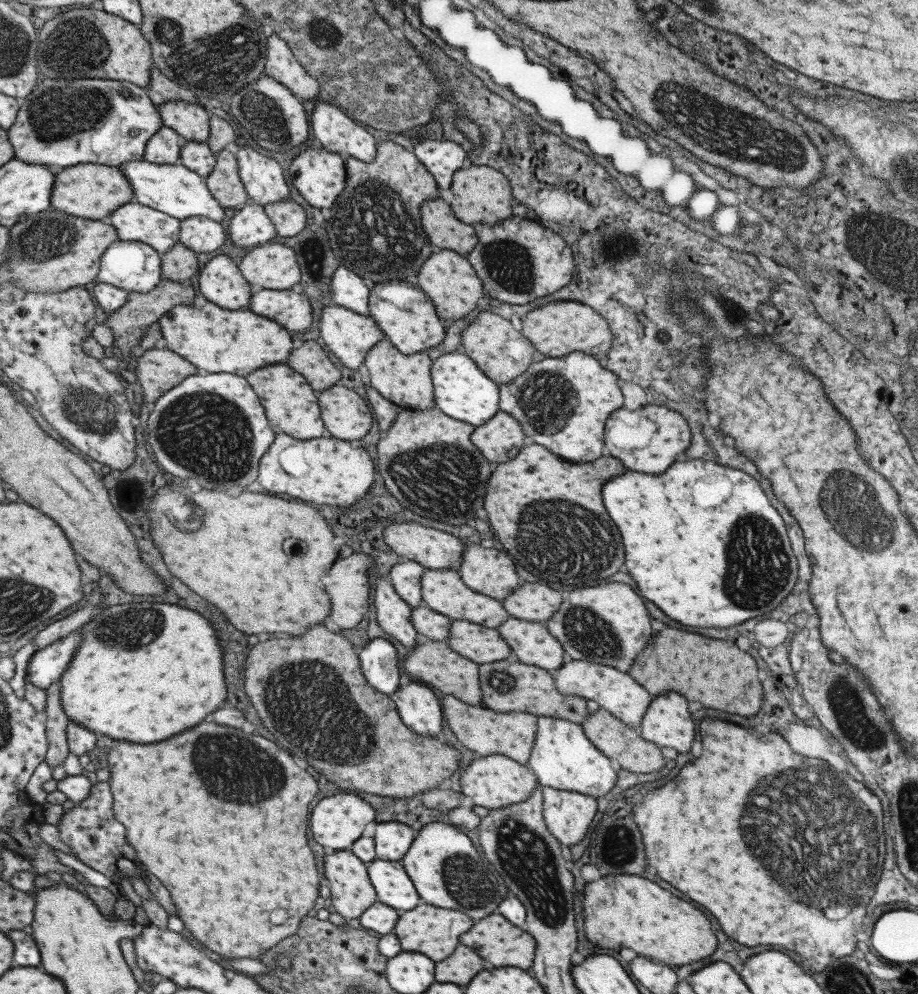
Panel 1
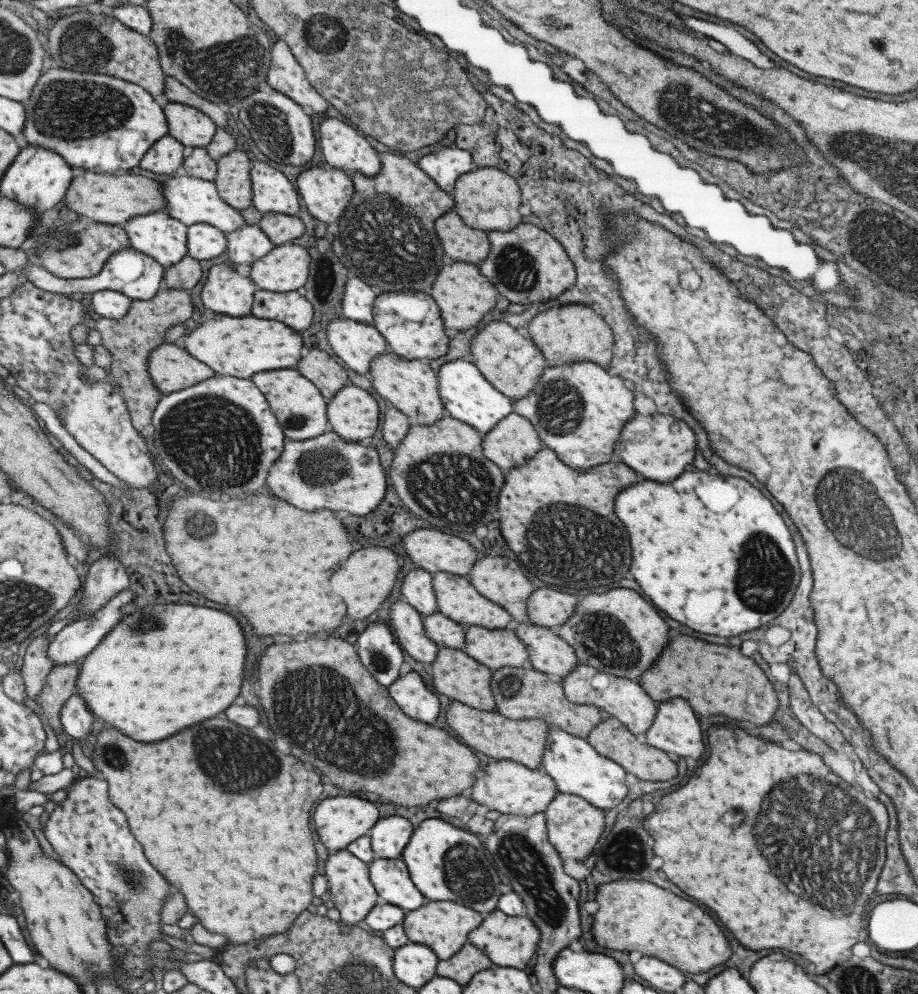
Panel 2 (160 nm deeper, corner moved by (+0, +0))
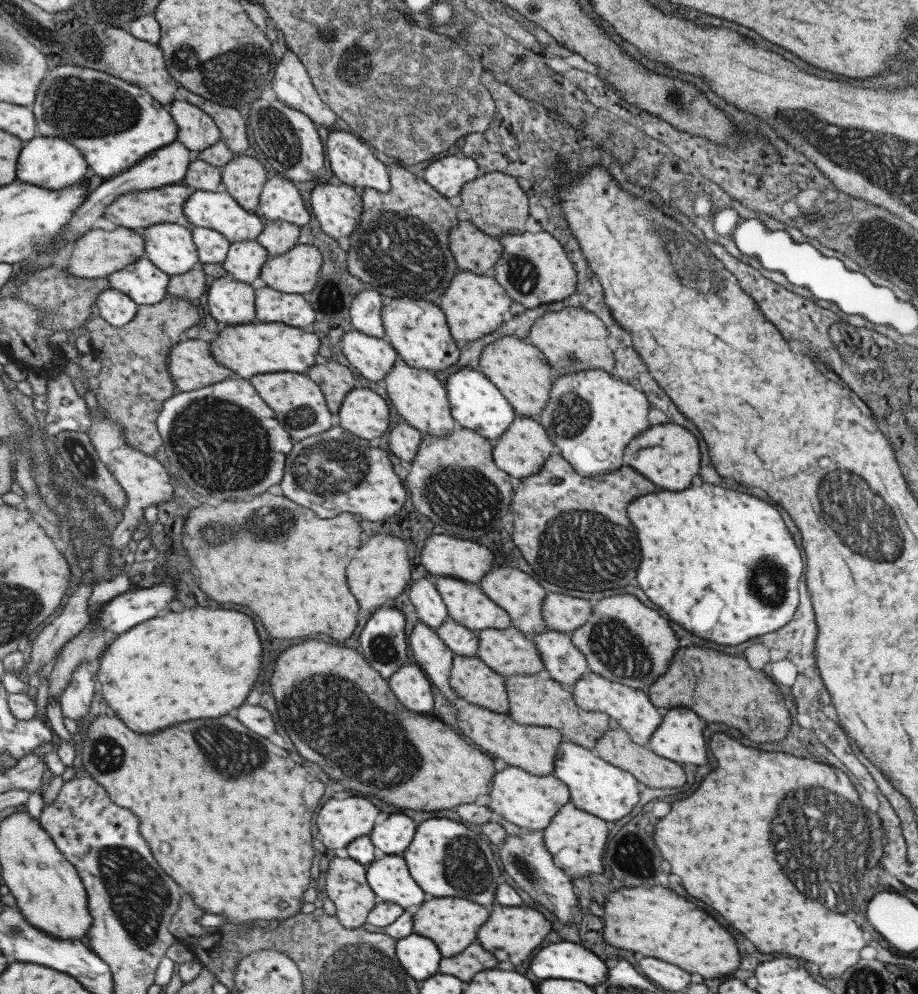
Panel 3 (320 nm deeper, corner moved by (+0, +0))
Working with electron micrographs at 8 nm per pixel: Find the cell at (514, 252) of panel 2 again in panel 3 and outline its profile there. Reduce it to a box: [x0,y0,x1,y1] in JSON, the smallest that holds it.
[490,231,576,309]

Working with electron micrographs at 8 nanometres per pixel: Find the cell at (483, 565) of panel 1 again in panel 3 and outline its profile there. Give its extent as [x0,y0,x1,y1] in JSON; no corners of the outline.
[477,564,547,635]

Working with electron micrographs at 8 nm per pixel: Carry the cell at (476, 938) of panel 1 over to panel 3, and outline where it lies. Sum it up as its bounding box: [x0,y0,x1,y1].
[477,905,551,966]

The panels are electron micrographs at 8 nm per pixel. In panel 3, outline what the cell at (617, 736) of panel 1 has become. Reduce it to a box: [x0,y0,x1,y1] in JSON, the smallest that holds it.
[592,727,685,788]

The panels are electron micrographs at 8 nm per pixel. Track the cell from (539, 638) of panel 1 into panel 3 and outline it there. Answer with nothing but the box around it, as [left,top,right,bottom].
[530,630,588,687]

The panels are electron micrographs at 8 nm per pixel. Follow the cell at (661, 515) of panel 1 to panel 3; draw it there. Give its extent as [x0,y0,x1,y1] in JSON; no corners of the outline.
[627,484,803,646]

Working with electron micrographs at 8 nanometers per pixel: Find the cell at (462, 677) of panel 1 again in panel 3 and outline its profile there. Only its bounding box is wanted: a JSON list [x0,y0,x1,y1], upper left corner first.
[449,654,508,713]

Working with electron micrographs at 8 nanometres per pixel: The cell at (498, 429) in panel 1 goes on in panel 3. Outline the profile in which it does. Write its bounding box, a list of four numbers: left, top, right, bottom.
[491,414,555,481]

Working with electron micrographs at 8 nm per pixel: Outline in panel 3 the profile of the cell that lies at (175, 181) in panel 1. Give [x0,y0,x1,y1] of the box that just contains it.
[184,189,264,243]

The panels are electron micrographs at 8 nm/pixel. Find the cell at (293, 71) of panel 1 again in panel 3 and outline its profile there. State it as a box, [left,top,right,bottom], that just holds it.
[270,49,336,126]

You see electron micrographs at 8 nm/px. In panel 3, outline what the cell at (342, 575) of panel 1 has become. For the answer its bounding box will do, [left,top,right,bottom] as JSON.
[345,534,411,610]

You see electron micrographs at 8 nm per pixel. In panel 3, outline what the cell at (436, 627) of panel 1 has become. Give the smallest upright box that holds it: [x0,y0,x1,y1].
[434,619,478,657]

